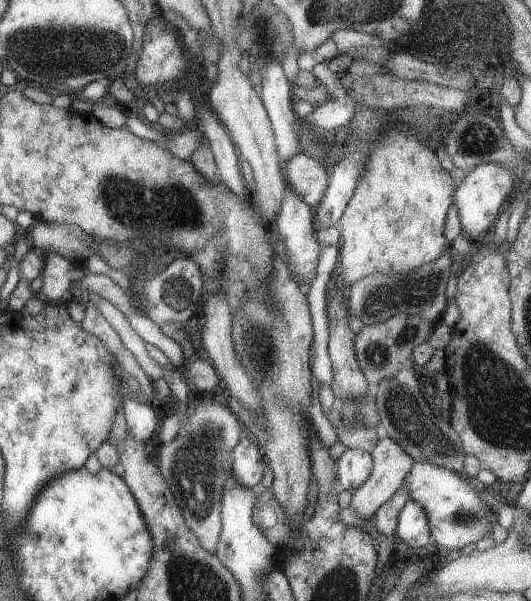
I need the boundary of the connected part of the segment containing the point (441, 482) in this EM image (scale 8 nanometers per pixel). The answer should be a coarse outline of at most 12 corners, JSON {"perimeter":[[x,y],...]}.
{"perimeter":[[413,462],[403,488],[440,553],[489,537],[491,506],[453,470]]}

